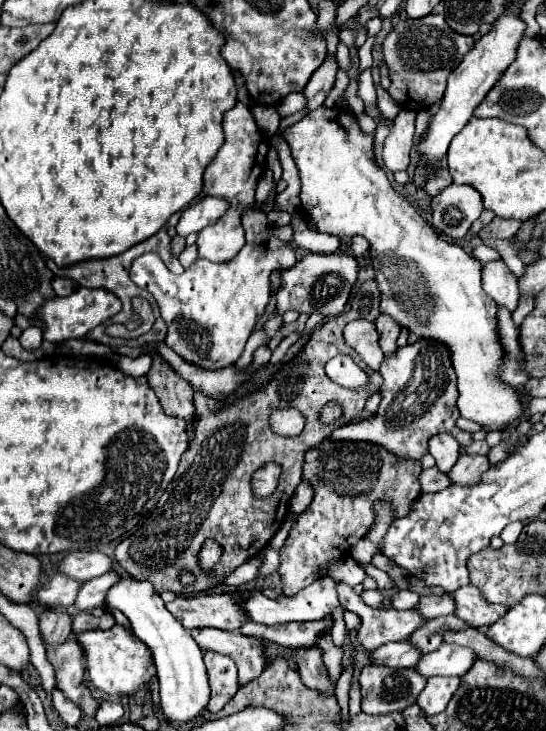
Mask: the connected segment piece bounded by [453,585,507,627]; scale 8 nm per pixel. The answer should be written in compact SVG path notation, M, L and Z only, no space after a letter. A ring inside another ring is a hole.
M471 585L457 589L453 595L455 595L455 603L457 603L455 615L461 617L463 621L471 623L471 627L491 625L507 613L507 607L499 607L499 603L483 601L481 591Z

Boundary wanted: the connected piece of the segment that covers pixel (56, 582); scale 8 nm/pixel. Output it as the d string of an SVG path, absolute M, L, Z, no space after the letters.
M55 575L49 583L37 589L37 601L47 607L71 607L75 603L75 595L79 593L81 583L75 579L67 579L65 575Z

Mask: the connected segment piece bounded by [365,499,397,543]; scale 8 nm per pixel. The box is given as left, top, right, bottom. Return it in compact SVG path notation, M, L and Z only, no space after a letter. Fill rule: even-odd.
M379 499L375 501L375 523L371 525L371 529L367 531L365 539L369 539L371 543L383 543L383 535L387 535L391 523L395 523L395 505L387 499Z

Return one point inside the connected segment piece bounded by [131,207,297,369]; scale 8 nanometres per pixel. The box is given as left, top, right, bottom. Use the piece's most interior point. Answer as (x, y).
(210, 310)

